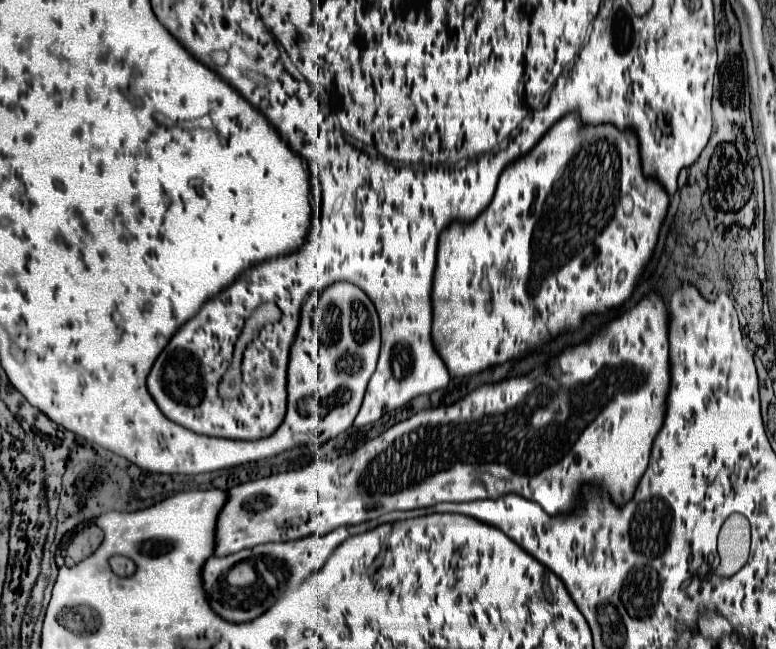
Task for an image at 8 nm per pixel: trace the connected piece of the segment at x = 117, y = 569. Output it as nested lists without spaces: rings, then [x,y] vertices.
[[[111,557],[109,563],[111,563],[111,569],[115,575],[129,577],[135,573],[135,563],[129,557]]]

